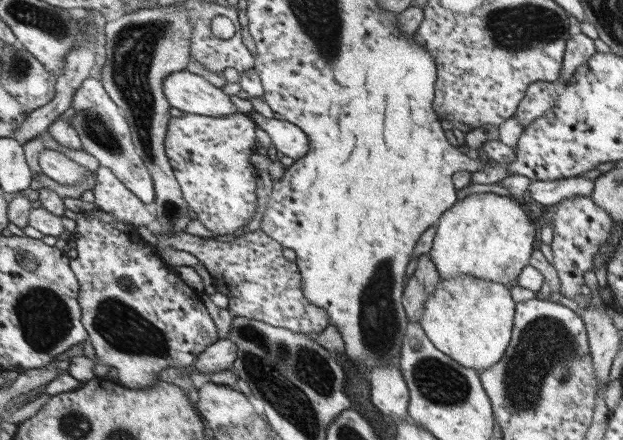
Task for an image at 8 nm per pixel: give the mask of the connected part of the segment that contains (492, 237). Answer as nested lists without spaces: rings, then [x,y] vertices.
[[[468,195],[459,199],[437,224],[429,254],[441,280],[449,281],[452,275],[470,274],[509,288],[530,263],[529,258],[533,258],[535,228],[521,206],[507,196]]]

